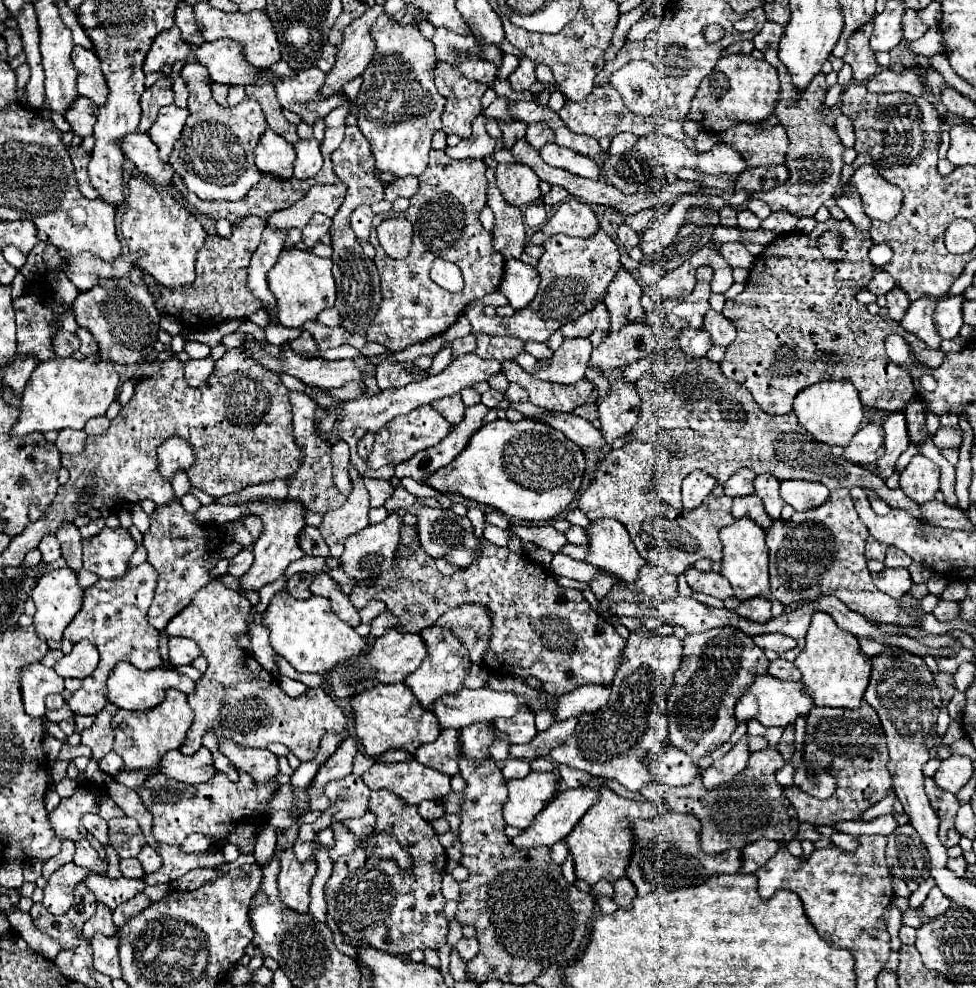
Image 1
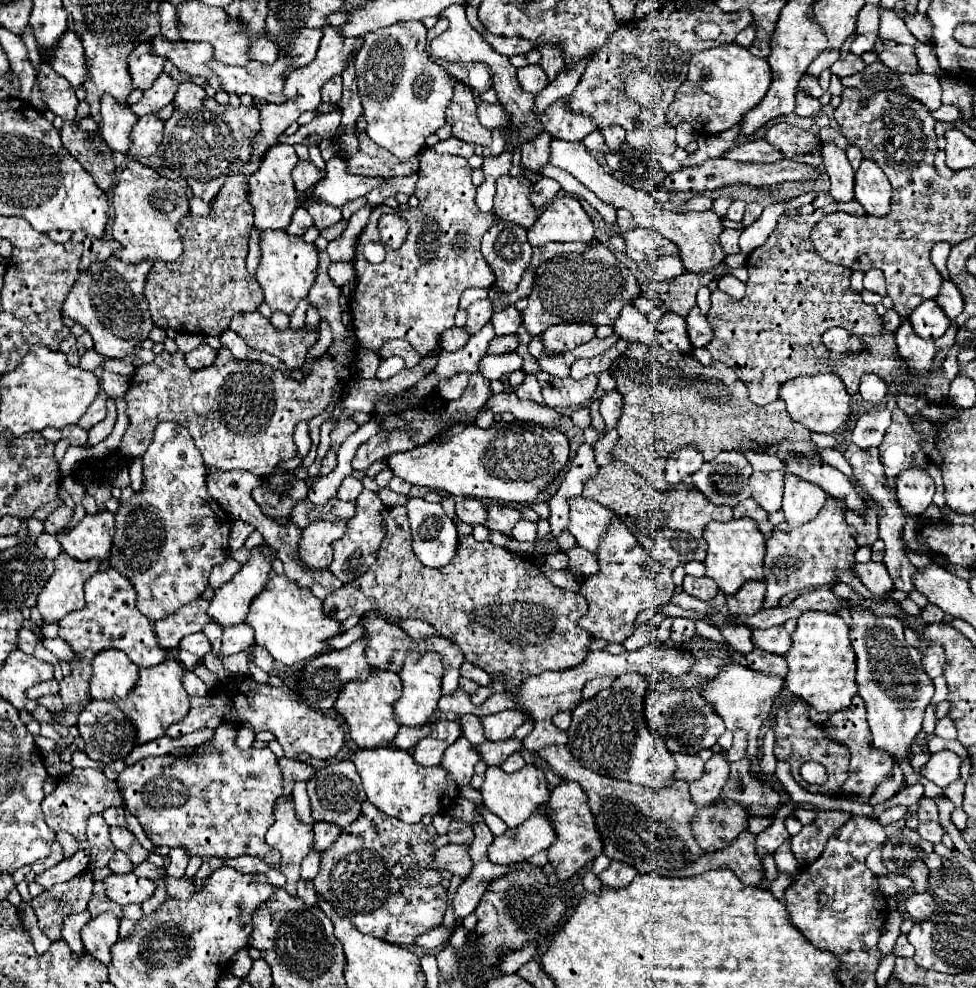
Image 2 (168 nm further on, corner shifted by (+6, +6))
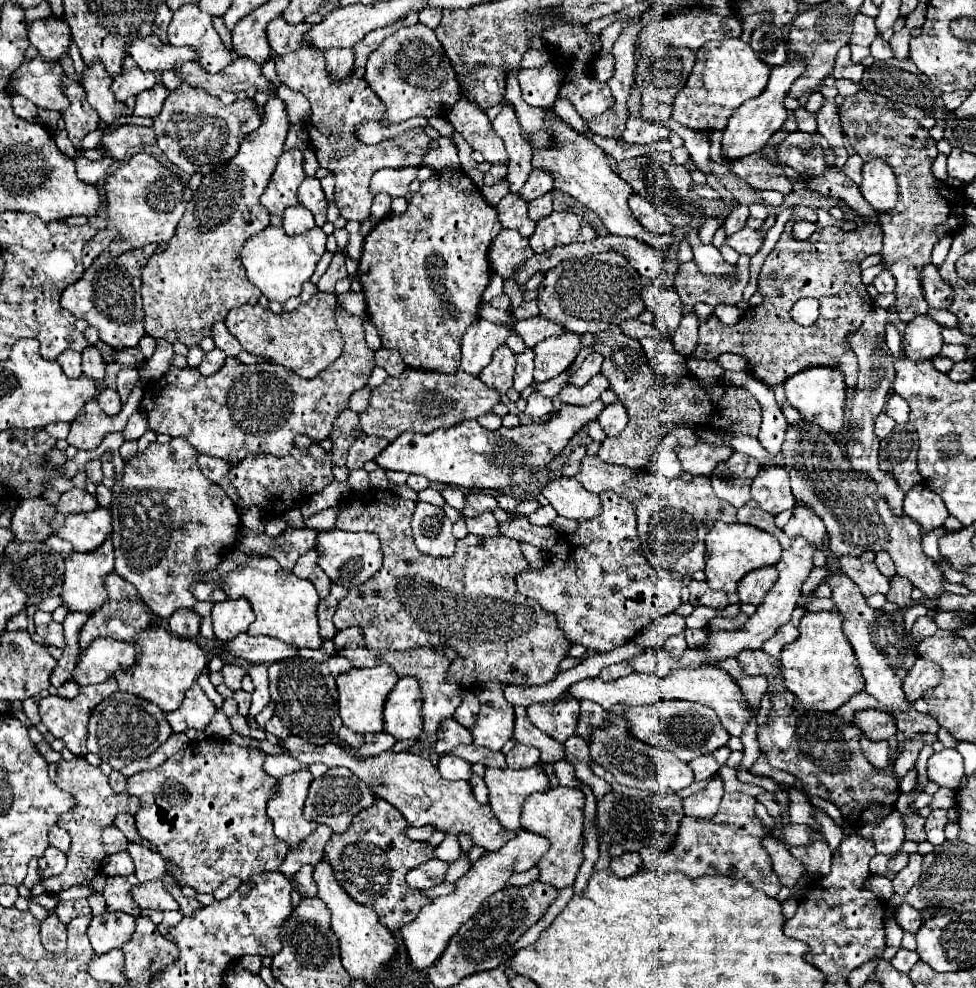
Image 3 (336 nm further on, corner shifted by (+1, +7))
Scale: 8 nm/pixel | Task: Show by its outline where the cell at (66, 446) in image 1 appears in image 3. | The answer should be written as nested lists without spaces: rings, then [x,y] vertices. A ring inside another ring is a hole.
[[[137,382],[135,388],[129,394],[129,402],[123,406],[123,410],[117,416],[107,416],[99,410],[97,398],[89,400],[81,414],[73,420],[67,442],[79,450],[93,450],[101,444],[105,434],[109,432],[121,432],[127,424],[127,418],[139,408],[143,396],[143,382]]]

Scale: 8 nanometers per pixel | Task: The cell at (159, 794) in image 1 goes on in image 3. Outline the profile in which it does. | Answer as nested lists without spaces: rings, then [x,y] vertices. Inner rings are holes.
[[[205,738],[179,750],[161,766],[127,778],[127,792],[139,798],[139,812],[135,814],[139,836],[149,840],[163,858],[173,860],[183,870],[183,880],[177,882],[179,886],[187,884],[197,892],[211,894],[229,876],[245,880],[251,874],[279,870],[287,856],[287,846],[273,834],[271,818],[265,812],[279,780],[263,770],[265,758],[267,754],[263,750],[245,748],[227,738]]]

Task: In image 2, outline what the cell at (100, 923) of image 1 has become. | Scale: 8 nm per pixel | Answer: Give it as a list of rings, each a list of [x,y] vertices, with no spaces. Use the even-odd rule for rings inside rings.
[[[96,881],[96,883],[94,883],[92,897],[90,897],[90,903],[88,903],[88,911],[90,911],[92,917],[96,917],[96,915],[100,915],[100,913],[106,913],[106,911],[114,911],[116,917],[122,915],[122,907],[120,907],[118,903],[112,903],[112,899],[108,899],[102,881]]]

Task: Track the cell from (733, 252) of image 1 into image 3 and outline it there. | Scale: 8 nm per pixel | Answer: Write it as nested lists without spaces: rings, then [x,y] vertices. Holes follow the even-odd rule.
[[[741,228],[739,232],[727,236],[727,244],[735,248],[739,254],[755,254],[761,248],[761,240],[757,230],[751,228]]]

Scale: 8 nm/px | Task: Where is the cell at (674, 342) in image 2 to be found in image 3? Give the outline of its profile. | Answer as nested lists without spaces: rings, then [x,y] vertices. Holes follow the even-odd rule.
[[[653,284],[649,288],[643,288],[641,298],[647,304],[647,308],[667,324],[669,334],[675,334],[675,330],[677,330],[677,326],[679,326],[679,322],[683,318],[681,302],[679,302],[677,292],[673,288],[669,288],[669,286]]]

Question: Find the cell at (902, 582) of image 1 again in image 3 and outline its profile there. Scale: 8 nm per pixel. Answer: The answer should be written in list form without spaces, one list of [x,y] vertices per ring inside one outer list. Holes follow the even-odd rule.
[[[841,556],[841,570],[861,588],[865,596],[873,596],[877,592],[887,594],[889,592],[889,578],[885,578],[875,562],[861,562],[855,556]]]

